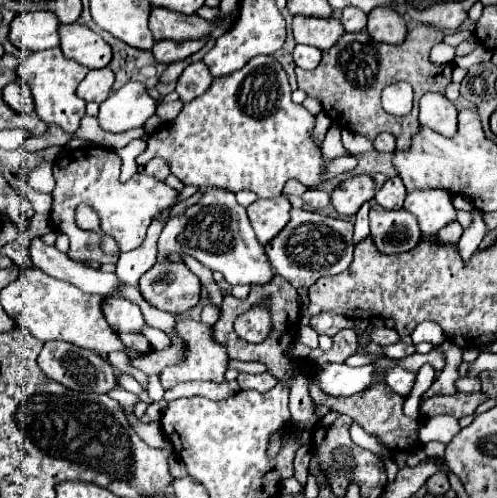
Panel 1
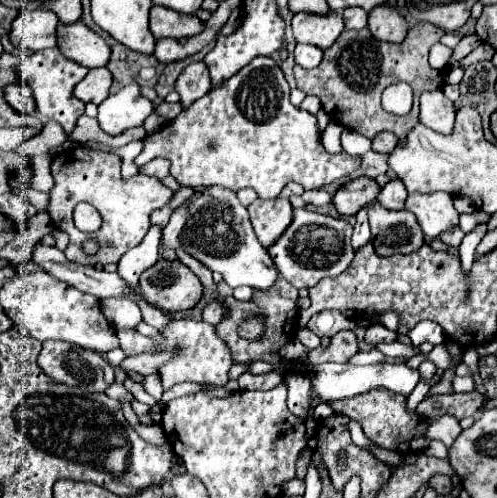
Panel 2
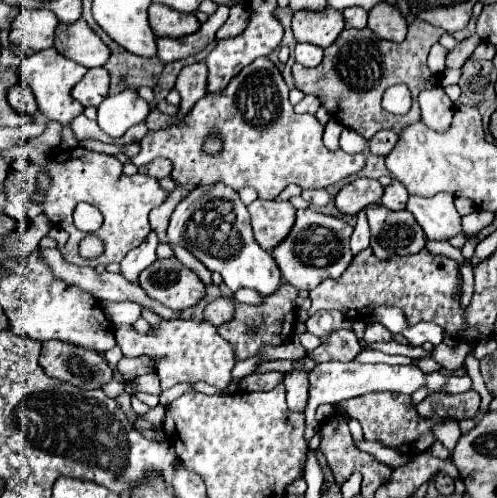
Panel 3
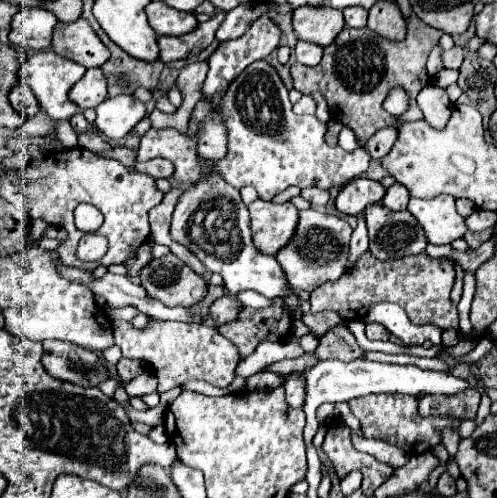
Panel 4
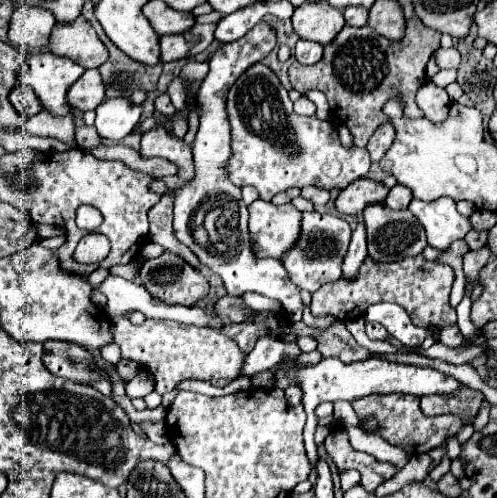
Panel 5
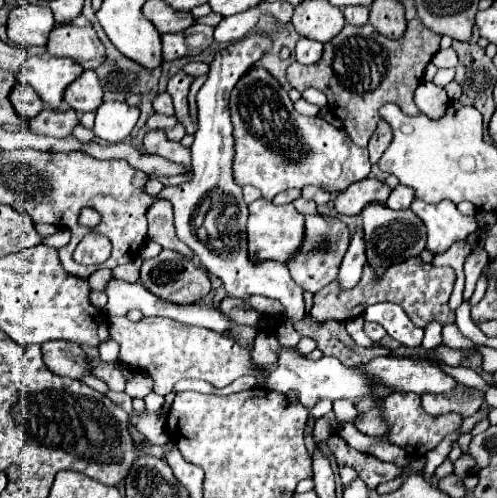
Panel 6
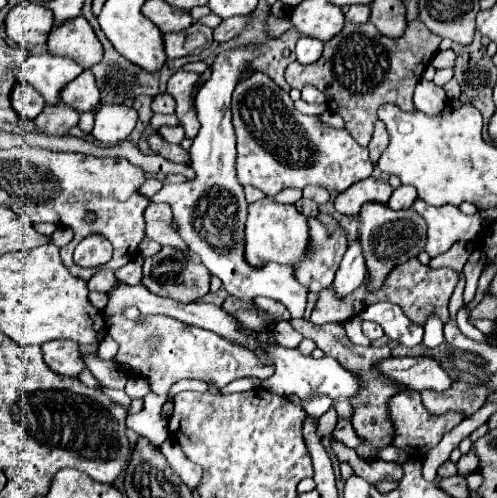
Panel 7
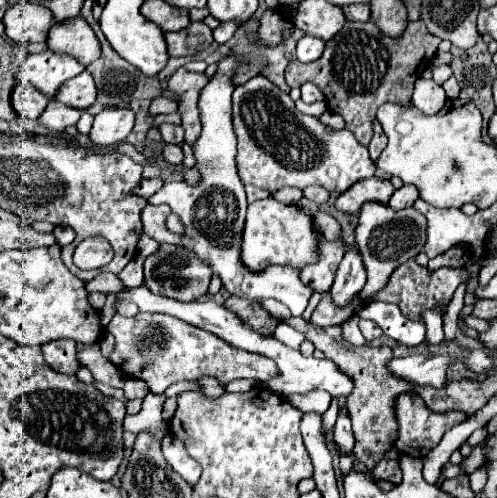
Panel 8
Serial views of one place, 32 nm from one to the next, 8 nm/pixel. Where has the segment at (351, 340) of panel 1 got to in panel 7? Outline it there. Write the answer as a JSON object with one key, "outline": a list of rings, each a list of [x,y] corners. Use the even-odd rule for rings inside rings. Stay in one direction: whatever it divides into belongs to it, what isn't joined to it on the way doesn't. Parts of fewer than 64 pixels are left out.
{"outline":[[[298,318],[298,320],[290,320],[292,328],[296,328],[304,338],[310,338],[314,340],[314,344],[330,358],[338,360],[338,364],[342,368],[346,368],[348,372],[356,374],[360,384],[362,384],[362,390],[360,394],[356,394],[354,398],[350,398],[350,404],[352,404],[352,426],[358,434],[358,438],[362,438],[364,442],[356,448],[358,456],[366,462],[372,462],[376,460],[376,452],[388,444],[392,444],[392,438],[394,438],[394,426],[392,426],[392,420],[390,420],[390,412],[388,412],[388,400],[398,394],[402,388],[396,386],[394,382],[388,382],[386,376],[382,376],[382,372],[378,370],[378,364],[386,358],[390,358],[390,348],[388,346],[382,346],[382,348],[374,348],[374,346],[354,346],[346,336],[344,336],[344,328],[342,324],[324,324],[324,326],[316,326],[304,318]]]}

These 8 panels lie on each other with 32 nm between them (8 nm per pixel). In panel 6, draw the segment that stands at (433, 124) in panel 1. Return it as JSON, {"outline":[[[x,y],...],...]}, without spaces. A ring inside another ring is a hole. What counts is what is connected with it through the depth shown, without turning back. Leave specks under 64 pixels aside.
{"outline":[[[422,82],[414,92],[414,102],[416,102],[416,106],[420,108],[422,114],[436,120],[436,118],[444,116],[448,96],[446,96],[444,88],[436,86],[434,82]]]}

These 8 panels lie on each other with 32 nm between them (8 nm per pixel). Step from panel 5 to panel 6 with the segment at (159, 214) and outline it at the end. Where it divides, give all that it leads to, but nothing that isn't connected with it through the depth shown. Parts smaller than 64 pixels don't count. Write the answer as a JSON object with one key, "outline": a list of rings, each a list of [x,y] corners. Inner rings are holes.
{"outline":[[[158,200],[154,202],[148,212],[148,238],[158,242],[162,248],[172,248],[188,258],[192,258],[192,250],[176,236],[174,232],[174,222],[172,222],[172,206],[168,200]]]}

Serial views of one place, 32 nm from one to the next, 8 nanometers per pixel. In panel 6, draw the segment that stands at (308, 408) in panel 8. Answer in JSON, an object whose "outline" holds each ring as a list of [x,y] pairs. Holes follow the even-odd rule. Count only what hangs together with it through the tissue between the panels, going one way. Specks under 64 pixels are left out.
{"outline":[[[322,399],[319,400],[314,407],[312,407],[309,410],[309,413],[314,416],[315,419],[318,419],[325,414],[329,413],[333,408],[333,403],[332,401],[328,399]]]}

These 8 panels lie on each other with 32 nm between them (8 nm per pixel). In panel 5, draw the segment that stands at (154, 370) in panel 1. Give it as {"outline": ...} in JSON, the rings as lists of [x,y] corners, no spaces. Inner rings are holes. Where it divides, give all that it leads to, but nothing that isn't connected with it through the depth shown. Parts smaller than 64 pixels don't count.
{"outline":[[[120,360],[118,364],[116,364],[116,370],[120,372],[120,376],[128,382],[128,380],[132,380],[138,372],[140,372],[140,368],[138,368],[138,364],[128,364],[126,360]]]}

